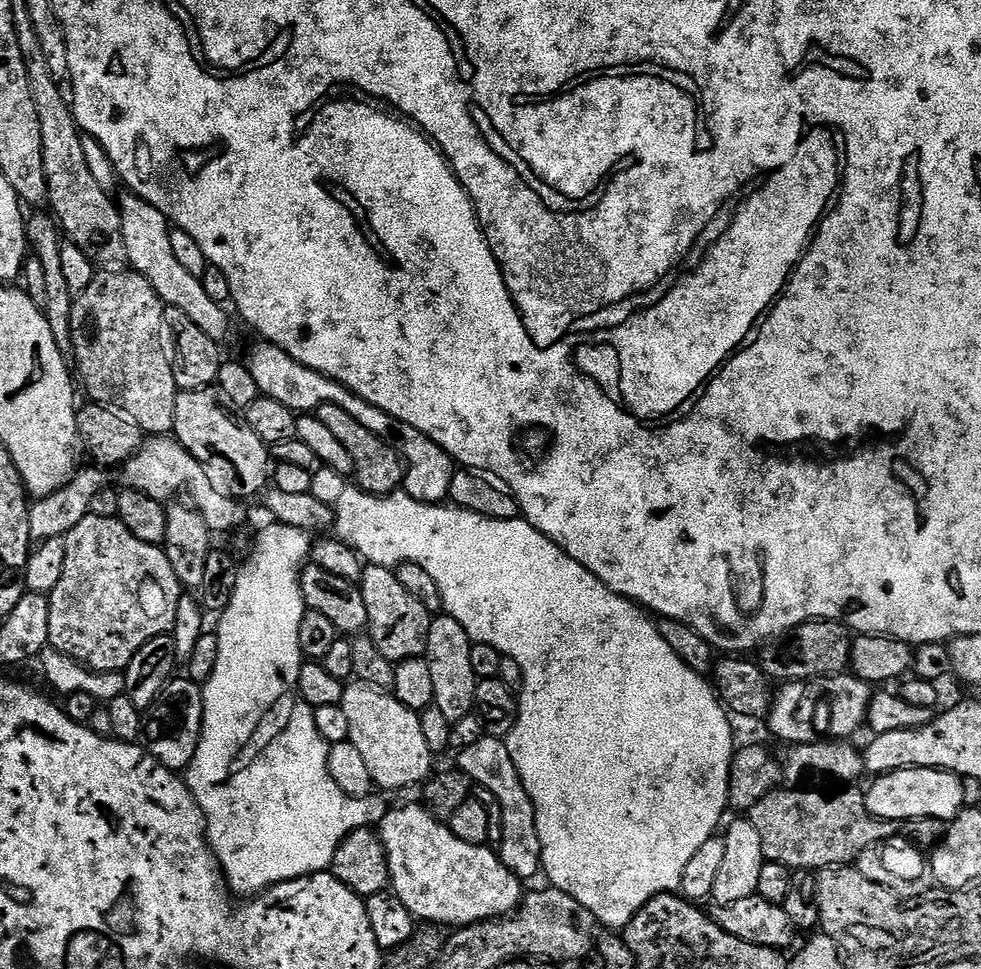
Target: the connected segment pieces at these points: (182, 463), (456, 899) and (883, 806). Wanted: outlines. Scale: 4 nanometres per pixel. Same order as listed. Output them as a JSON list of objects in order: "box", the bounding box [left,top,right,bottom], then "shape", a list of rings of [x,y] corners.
[{"box":[120,438,245,533],"shape":[[[175,438],[145,439],[144,445],[123,464],[121,472],[124,472],[120,480],[125,489],[133,488],[161,502],[168,502],[171,496],[185,492],[192,499],[191,507],[199,512],[213,533],[228,532],[244,520],[245,505],[226,494],[218,494],[218,490],[210,486],[210,478],[206,478],[203,466]]]},{"box":[378,804,522,926],"shape":[[[416,804],[389,807],[378,821],[378,835],[386,852],[391,891],[406,906],[406,910],[410,910],[412,917],[436,926],[463,926],[479,924],[481,920],[495,920],[516,911],[522,899],[522,881],[506,870],[499,855],[484,844],[464,842],[452,833],[445,821],[437,820],[427,808]]]},{"box":[864,768,965,822],"shape":[[[907,768],[877,776],[873,784],[866,788],[864,801],[874,814],[883,820],[945,820],[951,822],[965,807],[964,788],[961,777],[941,768]]]}]

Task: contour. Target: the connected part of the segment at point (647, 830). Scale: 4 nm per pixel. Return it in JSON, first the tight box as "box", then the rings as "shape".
{"box":[334,486,734,926],"shape":[[[355,486],[345,487],[334,509],[335,535],[340,538],[352,536],[350,547],[359,554],[361,560],[390,569],[401,564],[422,566],[422,570],[434,578],[438,594],[442,594],[443,611],[452,616],[454,622],[462,626],[462,630],[466,630],[468,637],[475,643],[494,646],[501,656],[514,658],[514,662],[522,666],[524,687],[518,693],[520,709],[506,743],[510,758],[522,778],[522,786],[526,786],[526,794],[530,794],[532,799],[538,842],[542,842],[540,863],[543,875],[548,875],[547,883],[586,906],[586,910],[590,910],[592,917],[601,925],[608,924],[604,926],[627,926],[646,902],[664,892],[675,893],[682,882],[682,870],[686,870],[686,862],[698,854],[699,847],[711,836],[717,835],[716,827],[724,812],[729,811],[730,766],[734,755],[733,721],[713,685],[705,677],[690,670],[690,666],[686,666],[686,662],[682,662],[682,658],[670,650],[659,627],[648,621],[650,616],[645,609],[607,588],[601,580],[594,578],[594,574],[590,574],[590,570],[586,570],[586,566],[574,562],[570,554],[563,552],[549,536],[538,531],[528,520],[489,520],[487,516],[479,516],[477,512],[468,512],[465,508],[423,504],[410,498],[403,490],[386,496],[372,496]]]}

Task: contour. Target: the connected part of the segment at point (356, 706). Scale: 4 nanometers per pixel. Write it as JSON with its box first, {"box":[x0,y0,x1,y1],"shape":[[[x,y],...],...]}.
{"box":[340,682,434,789],"shape":[[[352,682],[345,687],[340,707],[346,710],[346,719],[350,721],[349,741],[362,754],[377,789],[408,788],[411,784],[420,786],[433,775],[434,754],[430,746],[426,746],[419,715],[402,706],[391,691]]]}

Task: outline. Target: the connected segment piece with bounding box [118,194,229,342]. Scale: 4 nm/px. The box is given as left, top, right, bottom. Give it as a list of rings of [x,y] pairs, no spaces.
[[[124,194],[118,200],[120,209],[120,222],[122,226],[122,242],[126,244],[126,254],[131,271],[137,272],[164,301],[165,305],[174,310],[182,310],[202,334],[209,336],[211,340],[224,342],[228,336],[228,308],[223,304],[214,302],[210,294],[206,294],[204,282],[201,277],[188,273],[178,263],[178,257],[174,249],[170,247],[170,222],[150,202],[146,202],[140,196]]]

